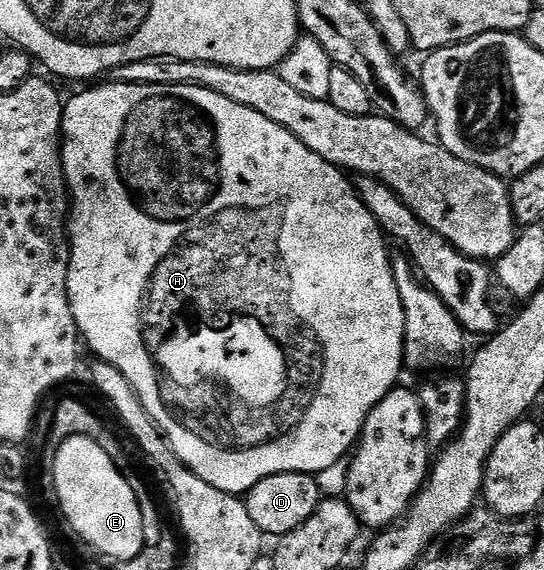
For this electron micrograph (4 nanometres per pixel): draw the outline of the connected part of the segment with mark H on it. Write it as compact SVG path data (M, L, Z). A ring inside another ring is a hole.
M107 83L97 89L88 89L77 97L67 98L64 106L64 123L62 126L62 144L60 158L64 160L64 177L68 180L70 198L70 220L68 223L68 240L72 246L70 267L68 268L68 298L76 327L85 346L96 352L101 361L110 363L126 375L130 387L138 395L142 407L151 415L152 422L164 434L178 460L190 471L194 471L206 483L218 487L218 491L226 491L237 495L247 494L259 481L270 475L279 473L321 473L330 463L338 463L338 459L348 457L350 450L359 442L366 419L370 411L384 396L397 388L400 369L404 363L404 313L402 300L399 299L398 286L395 282L391 265L390 245L380 224L370 215L366 203L356 193L356 186L346 176L345 170L336 168L329 161L322 160L306 143L302 143L286 127L278 127L278 123L270 123L266 115L258 115L258 111L250 111L250 107L242 107L242 103L234 103L234 99L226 99L226 95L218 95L209 89L197 85L179 85L178 87L158 87L157 85L127 85L126 83Z

